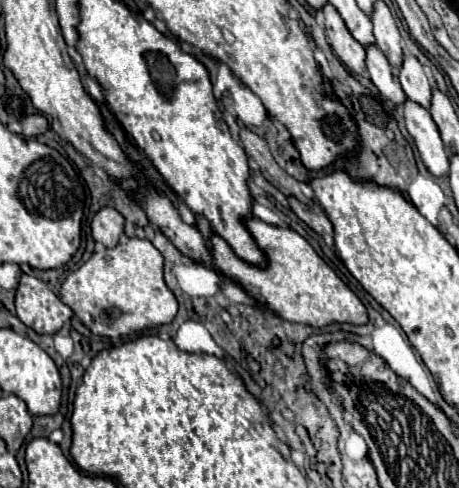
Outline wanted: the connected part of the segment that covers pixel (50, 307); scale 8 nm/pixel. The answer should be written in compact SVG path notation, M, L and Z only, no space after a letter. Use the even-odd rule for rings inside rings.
M22 275L20 279L16 291L16 313L26 327L50 335L60 331L74 315L74 311L62 303L44 281L32 275Z

